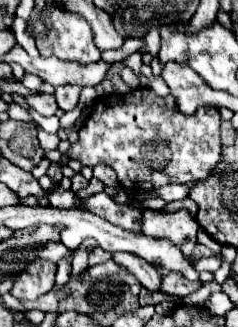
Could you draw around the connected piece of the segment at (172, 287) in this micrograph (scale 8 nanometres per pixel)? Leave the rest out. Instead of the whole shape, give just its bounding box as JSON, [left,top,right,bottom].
[162,273,200,297]

